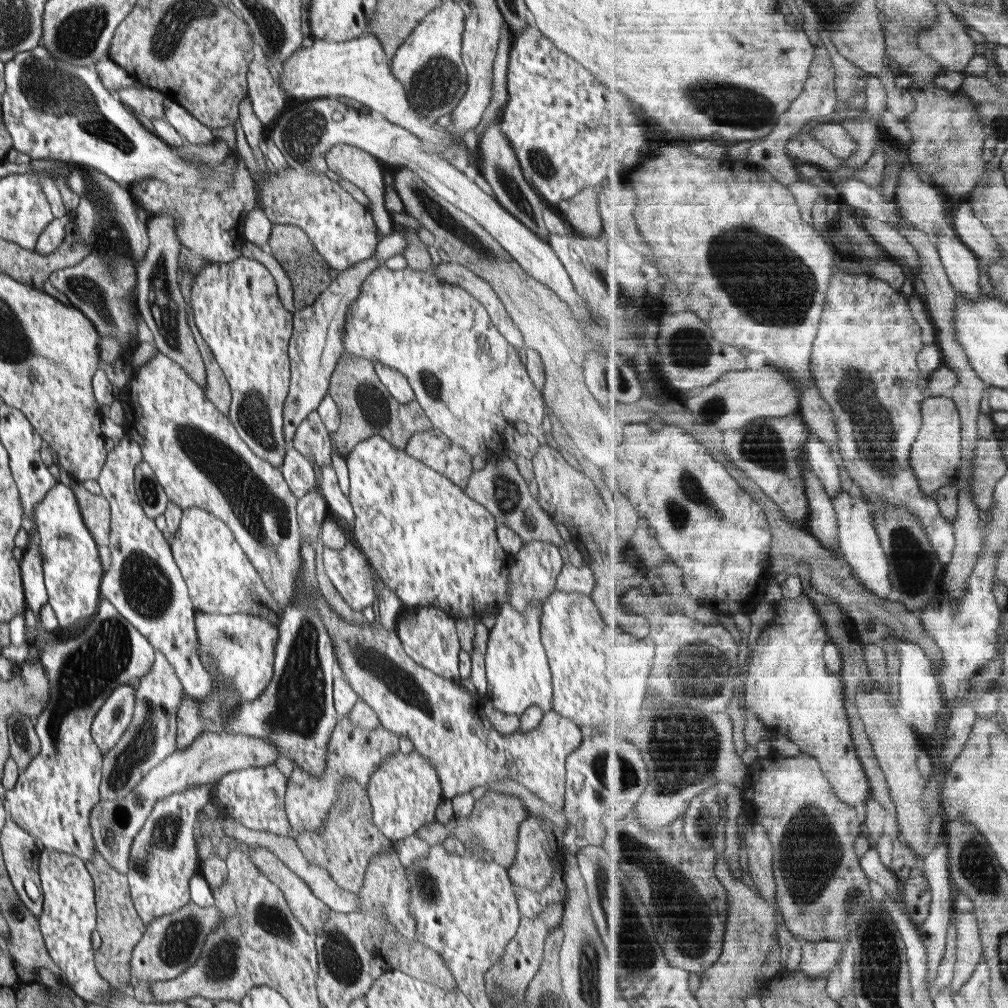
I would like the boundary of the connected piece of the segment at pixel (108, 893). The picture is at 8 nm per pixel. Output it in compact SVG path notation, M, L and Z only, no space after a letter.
M92 853L91 860L85 863L85 868L93 879L95 886L95 907L97 910L97 925L95 936L97 947L94 960L98 974L116 989L127 990L133 980L130 974L130 959L136 944L140 942L146 931L142 917L136 911L130 896L127 876L119 874L102 858L100 853Z

